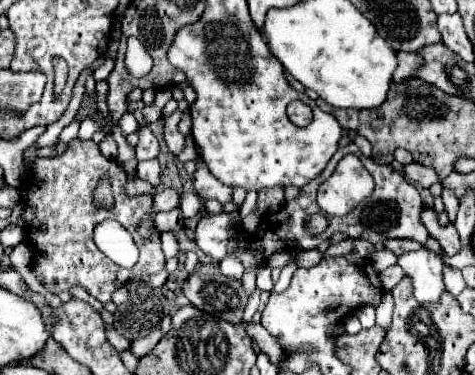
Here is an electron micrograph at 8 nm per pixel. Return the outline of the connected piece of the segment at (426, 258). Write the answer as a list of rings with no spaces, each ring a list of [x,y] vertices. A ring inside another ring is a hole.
[[[419,248],[415,252],[403,252],[397,258],[397,264],[413,280],[417,302],[437,302],[437,296],[443,292],[443,260],[427,250]]]

